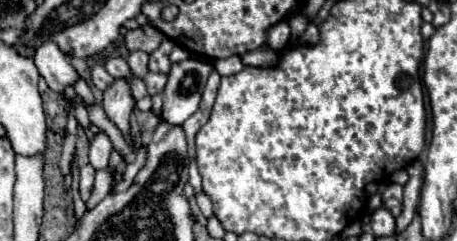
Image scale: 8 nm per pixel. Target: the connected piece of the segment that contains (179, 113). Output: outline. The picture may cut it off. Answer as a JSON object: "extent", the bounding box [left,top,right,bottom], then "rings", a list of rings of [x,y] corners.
{"extent":[161,59,213,125],"rings":[[[201,59],[173,63],[167,75],[167,85],[163,89],[161,117],[173,125],[183,125],[185,119],[197,111],[211,71],[213,67]]]}

